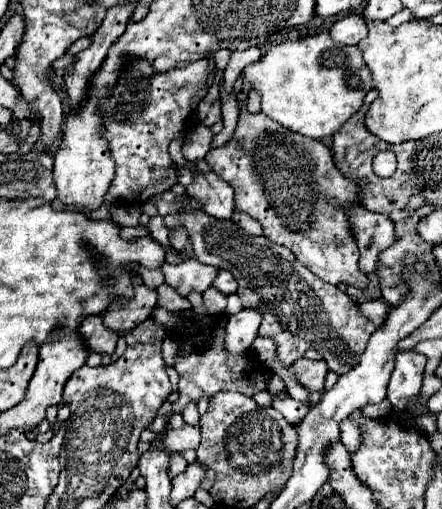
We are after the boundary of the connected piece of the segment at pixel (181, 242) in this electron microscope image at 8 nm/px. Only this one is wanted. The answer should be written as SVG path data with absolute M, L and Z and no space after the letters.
M172 229L170 231L170 247L178 253L182 253L188 245L188 233L186 229Z

